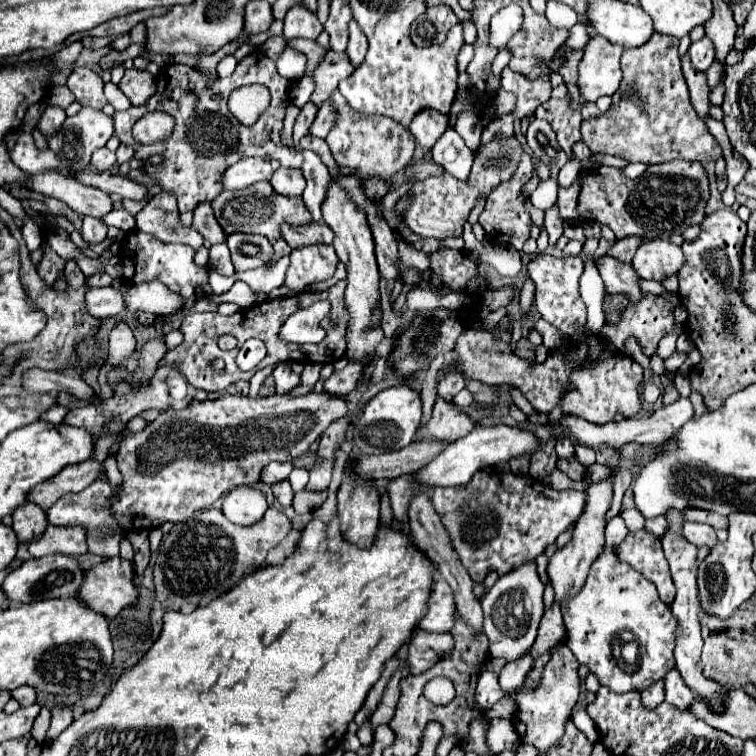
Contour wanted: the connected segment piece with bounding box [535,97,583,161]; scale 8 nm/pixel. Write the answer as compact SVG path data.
M568 97L550 98L535 111L537 119L543 119L551 123L553 131L557 133L557 141L565 149L569 161L574 156L573 145L582 140L580 128L583 120L581 112L572 110L570 105Z

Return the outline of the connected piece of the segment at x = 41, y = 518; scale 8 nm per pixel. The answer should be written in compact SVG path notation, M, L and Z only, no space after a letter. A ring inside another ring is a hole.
M29 501L23 507L17 507L13 513L13 531L19 535L21 543L39 539L47 525L47 513L45 509L39 509L37 503Z

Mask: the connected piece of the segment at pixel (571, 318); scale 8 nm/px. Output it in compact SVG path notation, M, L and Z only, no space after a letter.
M535 255L529 265L529 275L537 285L535 291L535 307L543 319L547 319L553 327L557 327L565 335L589 335L587 329L587 308L579 295L579 277L583 275L583 261L579 257L565 257L557 259L551 255Z

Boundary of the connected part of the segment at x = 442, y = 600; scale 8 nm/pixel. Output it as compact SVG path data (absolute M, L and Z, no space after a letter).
M437 575L433 583L433 593L429 597L429 611L425 619L419 623L421 629L425 631L435 631L435 633L449 633L455 623L455 595L451 595L451 587L447 587L447 581Z

